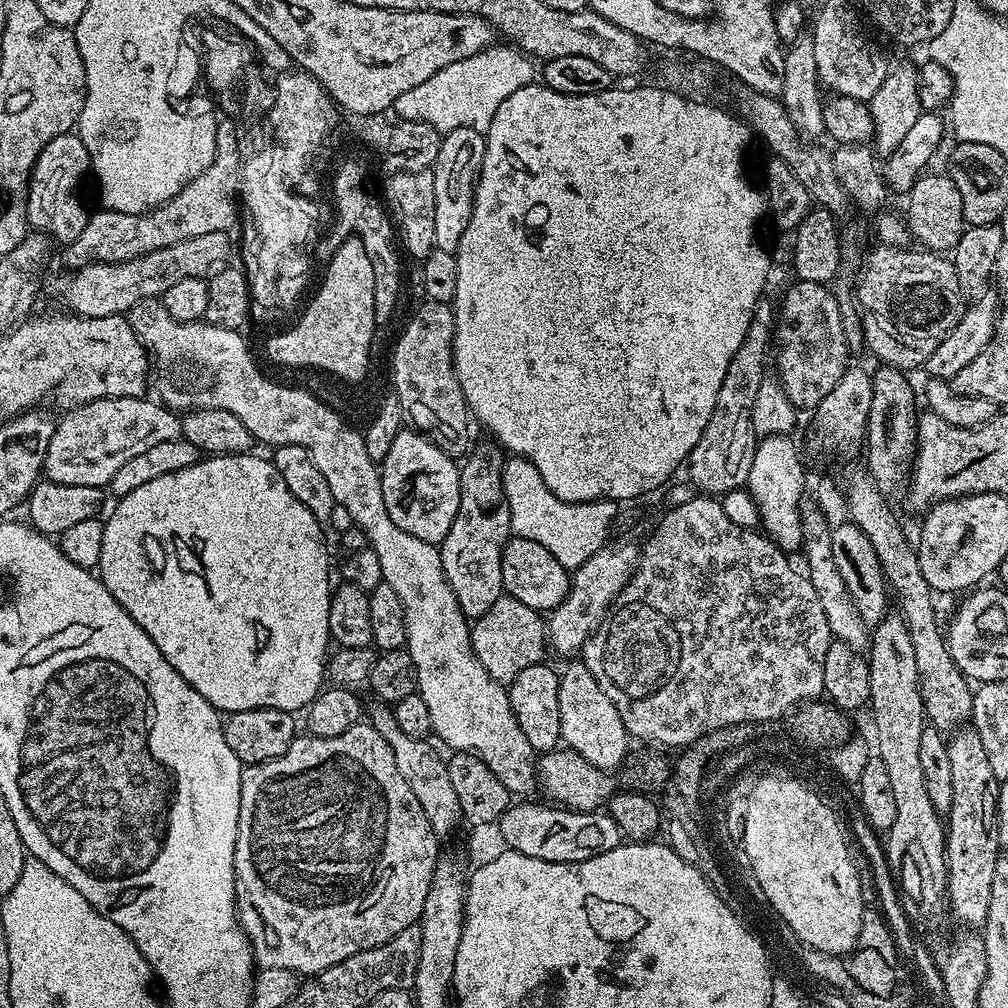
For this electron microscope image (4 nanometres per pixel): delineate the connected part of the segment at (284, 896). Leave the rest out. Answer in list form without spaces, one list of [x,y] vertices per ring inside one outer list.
[[[361,722],[350,726],[350,730],[346,730],[346,734],[338,734],[338,738],[322,738],[321,736],[313,736],[311,734],[297,735],[296,739],[292,741],[292,745],[286,750],[286,754],[282,754],[270,762],[247,765],[240,774],[238,834],[236,835],[236,845],[234,846],[234,890],[236,891],[236,919],[239,920],[241,928],[243,928],[245,934],[248,936],[248,942],[252,946],[252,955],[255,963],[260,968],[290,970],[301,977],[311,978],[316,973],[326,970],[346,958],[350,958],[350,954],[358,954],[358,950],[371,950],[374,946],[382,946],[382,942],[390,942],[390,938],[402,934],[402,930],[413,927],[419,921],[422,914],[422,906],[426,902],[426,894],[430,891],[430,878],[436,869],[436,861],[441,859],[442,856],[440,844],[441,841],[434,834],[430,822],[426,822],[426,814],[422,814],[422,806],[418,806],[418,798],[414,798],[414,790],[410,790],[410,786],[406,786],[406,778],[402,778],[401,772],[398,771],[398,765],[394,763],[394,750],[390,750],[386,738],[382,738],[382,734],[378,734],[378,730],[374,730],[371,723]]]

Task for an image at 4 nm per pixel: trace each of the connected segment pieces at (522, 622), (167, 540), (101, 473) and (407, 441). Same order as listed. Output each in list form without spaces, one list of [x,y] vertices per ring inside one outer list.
[[[502,595],[486,614],[482,614],[471,625],[472,653],[478,662],[502,685],[509,685],[512,679],[526,666],[534,666],[545,659],[546,652],[546,620],[541,613],[535,612],[526,602],[518,602],[518,598],[510,595]]]
[[[241,454],[239,456],[214,456],[201,458],[195,464],[182,470],[174,470],[170,474],[162,474],[162,478],[154,478],[138,486],[138,490],[130,490],[130,494],[119,497],[115,501],[116,509],[103,521],[102,552],[98,565],[98,575],[106,590],[114,594],[114,598],[150,634],[154,646],[162,650],[162,658],[206,698],[221,713],[231,714],[255,708],[273,708],[293,714],[307,709],[312,699],[319,694],[326,684],[326,657],[329,655],[330,637],[328,621],[325,619],[320,628],[288,628],[288,624],[300,624],[296,620],[296,612],[292,612],[292,620],[288,620],[288,612],[284,612],[284,624],[280,624],[280,612],[272,612],[272,588],[264,588],[264,572],[268,572],[268,552],[272,552],[272,544],[276,540],[284,540],[284,536],[276,536],[276,528],[288,528],[288,496],[286,482],[282,482],[282,474],[278,474],[276,465],[271,459],[264,460],[257,454]]]
[[[107,397],[65,411],[55,421],[49,448],[45,451],[43,475],[66,486],[111,485],[118,469],[137,454],[146,454],[150,446],[181,439],[181,417],[155,399]]]
[[[401,430],[390,446],[390,454],[386,454],[379,469],[382,494],[386,510],[390,510],[390,518],[394,518],[394,522],[402,526],[406,534],[414,534],[414,538],[422,538],[422,542],[439,545],[446,538],[450,526],[454,526],[454,514],[458,514],[460,505],[460,468],[457,461],[447,456],[427,435],[415,430]]]

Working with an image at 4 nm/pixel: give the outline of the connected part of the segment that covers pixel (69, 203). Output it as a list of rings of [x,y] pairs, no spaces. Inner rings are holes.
[[[75,131],[54,138],[54,142],[46,142],[42,154],[38,154],[36,165],[32,167],[32,178],[28,181],[28,223],[37,233],[44,233],[60,246],[72,244],[74,238],[82,234],[90,212],[76,197],[76,187],[89,172],[88,151]]]

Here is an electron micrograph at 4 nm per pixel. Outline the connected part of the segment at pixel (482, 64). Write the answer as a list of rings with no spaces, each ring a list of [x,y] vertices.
[[[493,46],[484,52],[474,54],[474,58],[462,58],[462,62],[450,62],[434,78],[426,78],[422,86],[406,90],[394,105],[400,120],[417,120],[430,123],[441,134],[459,128],[473,128],[487,133],[498,106],[522,86],[533,83],[533,61],[525,53],[512,46]]]

